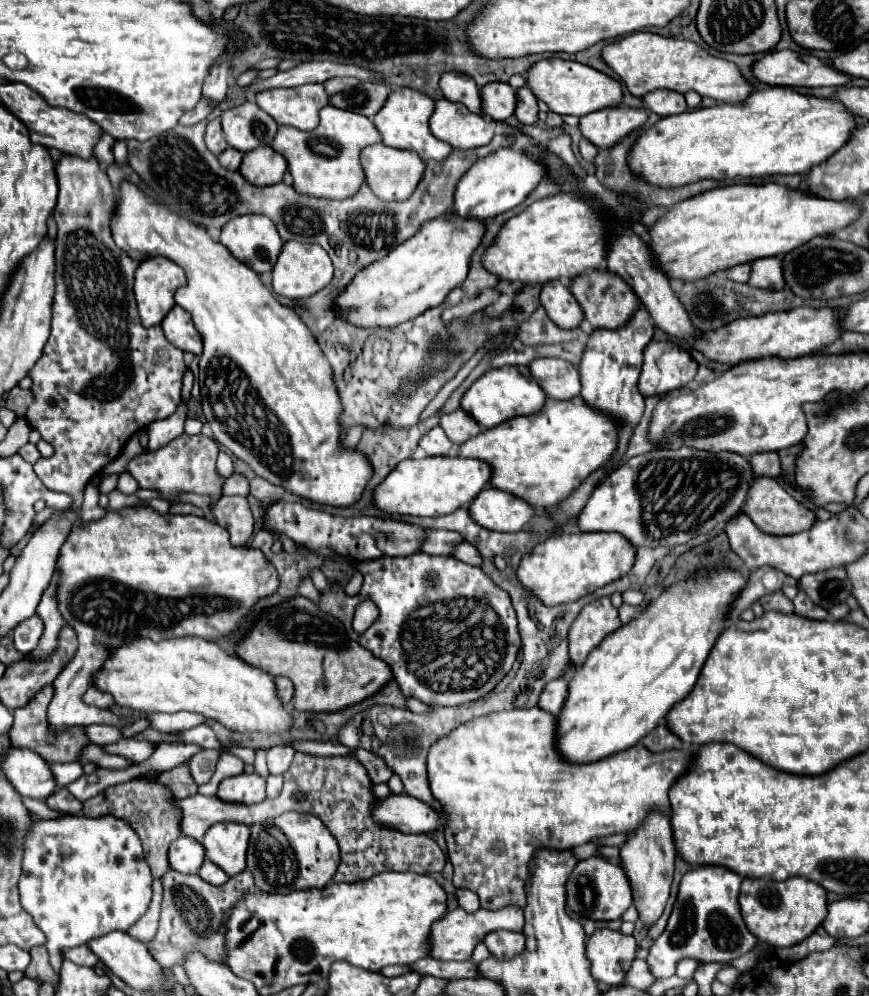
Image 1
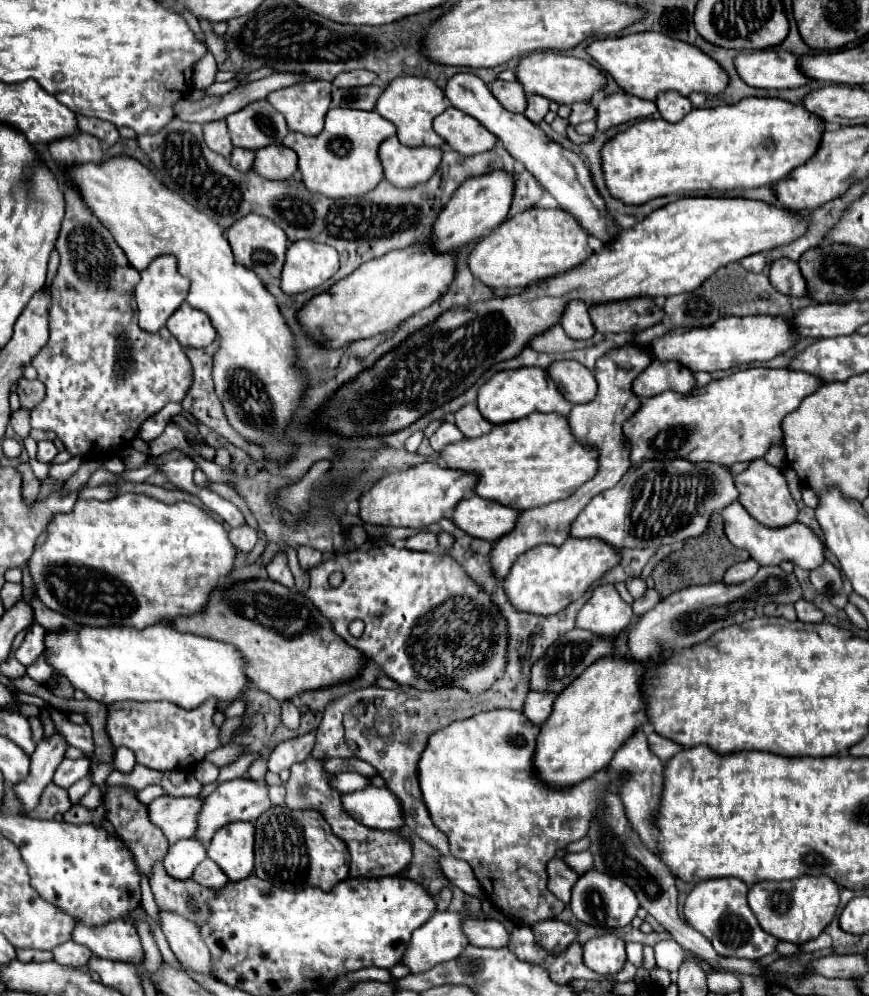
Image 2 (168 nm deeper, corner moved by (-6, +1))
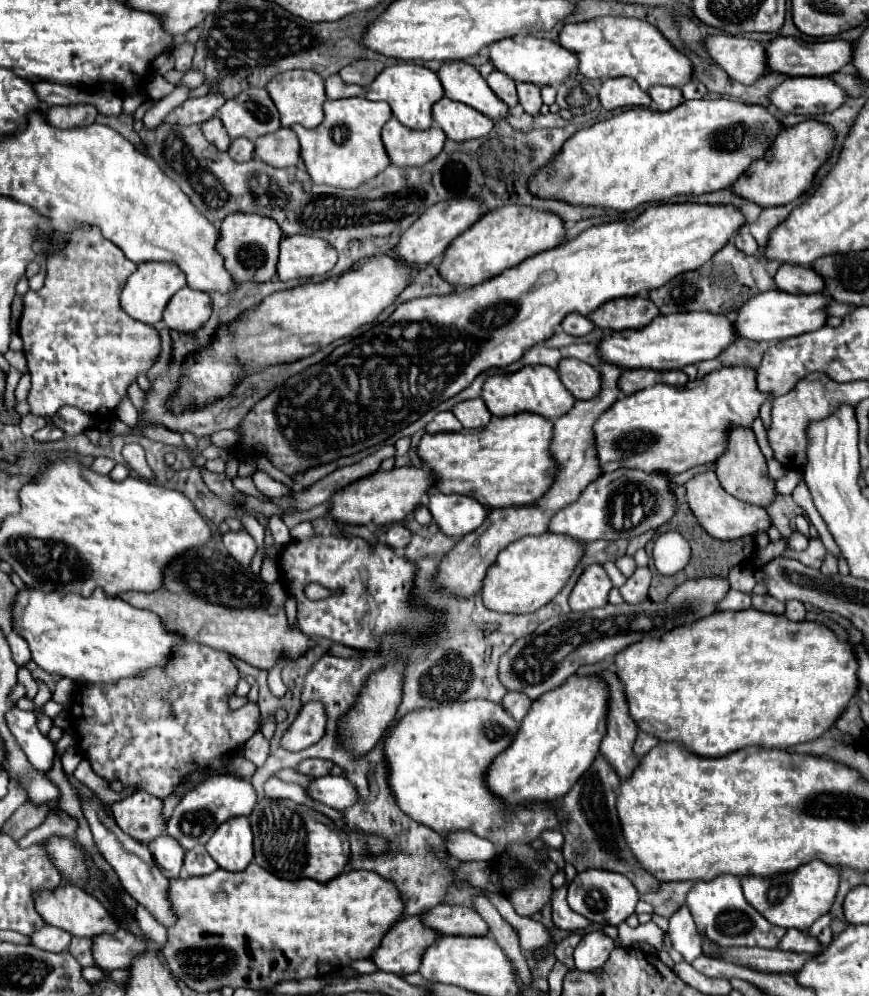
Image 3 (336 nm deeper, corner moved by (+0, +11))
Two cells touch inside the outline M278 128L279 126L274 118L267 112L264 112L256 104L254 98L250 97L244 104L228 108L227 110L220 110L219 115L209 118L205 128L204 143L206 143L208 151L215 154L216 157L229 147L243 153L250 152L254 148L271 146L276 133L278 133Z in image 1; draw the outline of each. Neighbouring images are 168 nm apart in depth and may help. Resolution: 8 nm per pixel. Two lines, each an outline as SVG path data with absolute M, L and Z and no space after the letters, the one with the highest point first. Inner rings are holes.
M250 97L234 108L220 110L222 131L229 147L250 152L261 146L271 146L278 133L278 124Z
M214 115L209 118L205 128L204 143L210 153L215 154L216 157L229 148L226 142L224 131L222 131L220 115Z

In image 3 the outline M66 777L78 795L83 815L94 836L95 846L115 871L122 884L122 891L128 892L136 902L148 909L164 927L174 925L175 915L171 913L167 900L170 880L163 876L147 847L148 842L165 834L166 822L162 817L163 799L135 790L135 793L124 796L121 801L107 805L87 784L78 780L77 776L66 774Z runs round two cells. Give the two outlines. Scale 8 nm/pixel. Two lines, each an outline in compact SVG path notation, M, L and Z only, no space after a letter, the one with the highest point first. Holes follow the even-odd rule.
M66 774L72 789L76 791L80 805L82 805L82 812L86 821L90 826L90 831L94 836L95 846L101 853L106 862L108 862L115 871L120 884L122 884L122 891L128 892L144 908L161 923L164 927L172 926L175 923L175 915L171 913L171 907L167 900L167 890L170 886L170 880L163 876L156 862L147 847L147 844L134 840L133 837L126 835L119 829L118 824L114 821L108 805L98 798L87 784L77 779L73 774Z
M137 791L111 802L108 809L119 829L134 840L147 844L165 834L166 822L162 815L163 799Z

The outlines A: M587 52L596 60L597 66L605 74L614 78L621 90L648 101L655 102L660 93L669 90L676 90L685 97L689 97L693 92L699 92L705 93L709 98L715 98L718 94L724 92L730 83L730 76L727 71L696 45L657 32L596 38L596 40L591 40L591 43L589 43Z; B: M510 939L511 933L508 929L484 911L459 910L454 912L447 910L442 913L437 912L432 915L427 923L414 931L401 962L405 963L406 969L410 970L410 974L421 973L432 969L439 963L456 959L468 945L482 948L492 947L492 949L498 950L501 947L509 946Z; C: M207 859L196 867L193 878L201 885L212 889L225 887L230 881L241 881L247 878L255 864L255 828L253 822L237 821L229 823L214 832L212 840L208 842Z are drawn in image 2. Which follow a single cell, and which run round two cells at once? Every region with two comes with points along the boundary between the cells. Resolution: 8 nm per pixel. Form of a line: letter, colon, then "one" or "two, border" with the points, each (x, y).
A: one
B: two, border (493, 920), (469, 918), (463, 924), (462, 928), (470, 944)
C: two, border (207, 858), (211, 858), (230, 880)

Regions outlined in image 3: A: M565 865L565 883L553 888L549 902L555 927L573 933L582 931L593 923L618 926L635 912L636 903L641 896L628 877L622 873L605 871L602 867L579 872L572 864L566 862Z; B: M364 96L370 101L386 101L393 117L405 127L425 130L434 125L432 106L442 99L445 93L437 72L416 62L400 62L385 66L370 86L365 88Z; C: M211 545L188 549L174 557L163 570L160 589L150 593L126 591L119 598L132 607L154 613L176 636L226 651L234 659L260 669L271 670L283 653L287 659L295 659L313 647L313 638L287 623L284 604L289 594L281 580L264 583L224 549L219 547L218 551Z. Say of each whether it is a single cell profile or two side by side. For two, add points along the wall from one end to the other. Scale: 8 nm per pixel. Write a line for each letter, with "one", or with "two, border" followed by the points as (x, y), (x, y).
A: two, border (579, 872), (569, 883), (566, 892), (566, 902), (573, 910), (593, 922)
B: one
C: one

